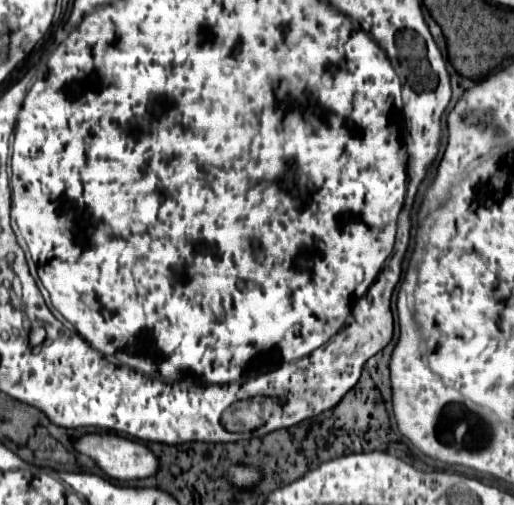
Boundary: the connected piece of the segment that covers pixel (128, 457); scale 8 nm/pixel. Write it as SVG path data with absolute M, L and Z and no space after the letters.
M85 434L79 440L73 442L75 450L89 456L109 478L115 480L137 480L137 478L147 478L153 476L157 470L157 458L149 448L145 448L139 442L127 440L117 434Z

